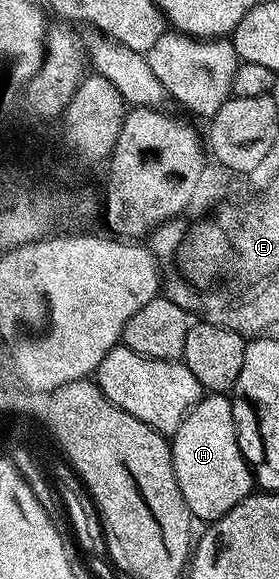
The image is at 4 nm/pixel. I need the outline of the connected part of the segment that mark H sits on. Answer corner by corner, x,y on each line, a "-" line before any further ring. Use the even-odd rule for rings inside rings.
225,394
202,395
201,401
189,411
171,438
175,478
189,511
198,521
212,522
223,518
255,488
255,472
241,453
237,420
228,399
230,397

